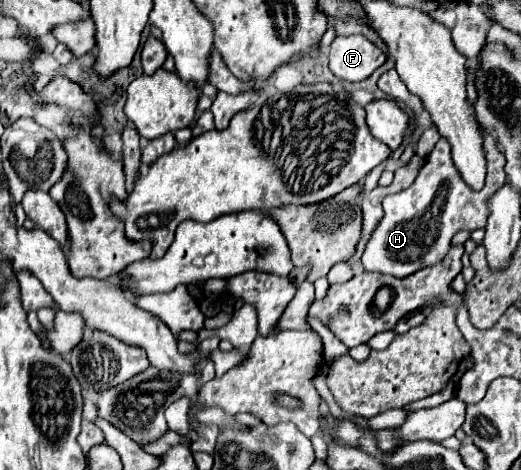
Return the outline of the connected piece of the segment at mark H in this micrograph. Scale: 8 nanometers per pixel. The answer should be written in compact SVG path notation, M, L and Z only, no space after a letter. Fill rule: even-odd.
M480 128L484 138L484 154L486 154L486 184L482 190L472 190L460 178L452 156L450 142L440 138L434 150L428 154L426 164L418 172L418 178L410 188L390 194L384 198L384 216L376 230L372 232L364 252L362 252L362 268L368 272L382 272L396 278L406 278L420 268L432 266L450 252L450 240L460 230L476 230L486 226L488 208L486 198L504 184L504 154L498 150L496 140Z

